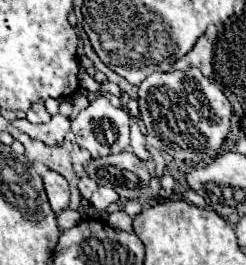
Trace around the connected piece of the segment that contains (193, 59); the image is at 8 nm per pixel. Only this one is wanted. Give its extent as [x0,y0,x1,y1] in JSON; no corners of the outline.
[174,37,214,77]

